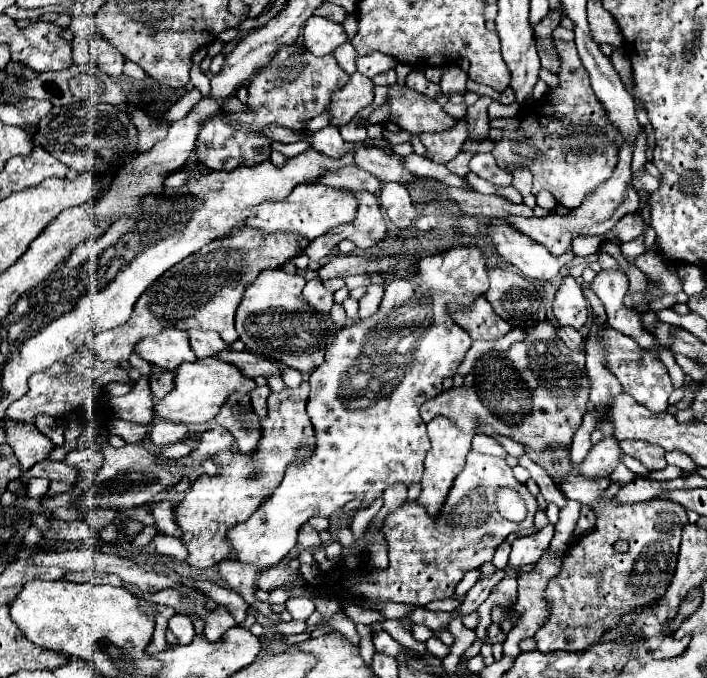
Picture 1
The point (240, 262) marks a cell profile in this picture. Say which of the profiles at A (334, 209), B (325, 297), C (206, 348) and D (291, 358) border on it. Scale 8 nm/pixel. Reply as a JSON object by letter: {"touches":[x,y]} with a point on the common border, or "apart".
{"A":{"touches":[277,230]},"B":"apart","C":{"touches":[213,331]},"D":{"touches":[243,294]}}

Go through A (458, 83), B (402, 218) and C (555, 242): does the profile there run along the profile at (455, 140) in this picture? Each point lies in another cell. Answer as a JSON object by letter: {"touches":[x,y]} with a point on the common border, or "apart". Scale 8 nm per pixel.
{"A":"apart","B":"apart","C":"apart"}

